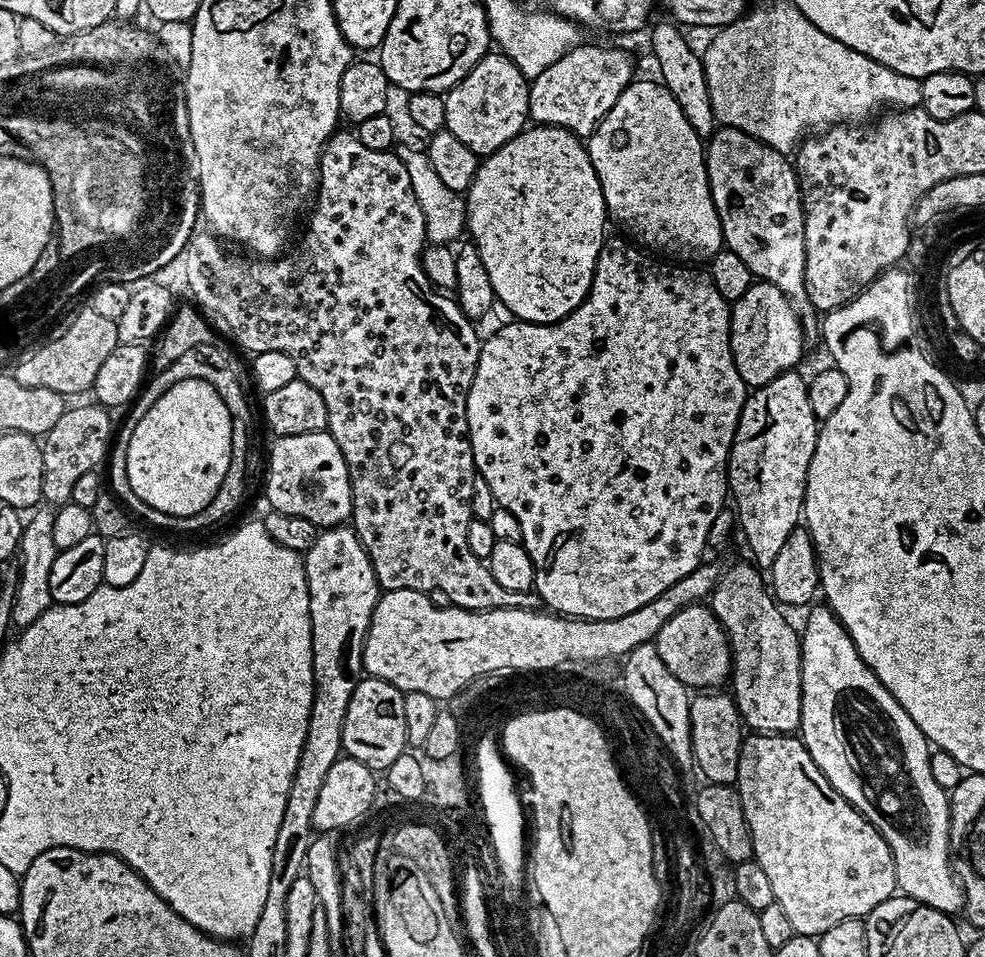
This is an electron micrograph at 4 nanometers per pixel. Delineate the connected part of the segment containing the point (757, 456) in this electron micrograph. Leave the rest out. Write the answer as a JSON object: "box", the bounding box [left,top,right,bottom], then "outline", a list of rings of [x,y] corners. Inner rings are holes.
{"box":[728,371,818,570],"outline":[[[799,371],[783,372],[755,389],[745,399],[744,409],[738,418],[732,449],[728,455],[728,492],[734,503],[735,519],[739,531],[744,531],[744,540],[752,551],[751,559],[766,570],[774,562],[778,549],[790,538],[790,530],[801,523],[806,494],[806,478],[810,470],[810,458],[814,458],[818,421],[810,410],[808,380],[799,376]]]}

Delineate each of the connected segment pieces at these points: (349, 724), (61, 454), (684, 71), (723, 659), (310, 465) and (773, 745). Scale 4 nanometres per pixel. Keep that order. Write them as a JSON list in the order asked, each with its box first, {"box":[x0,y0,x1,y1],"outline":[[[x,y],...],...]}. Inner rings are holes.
[{"box":[342,675,409,774],"outline":[[[370,675],[360,679],[354,694],[350,694],[346,718],[342,722],[343,751],[377,774],[387,770],[390,762],[398,759],[409,747],[403,701],[404,693],[390,682]]]},{"box":[42,403,114,506],"outline":[[[99,403],[80,404],[77,408],[72,406],[65,407],[62,418],[50,426],[50,430],[42,437],[42,497],[49,505],[59,506],[69,503],[74,494],[74,486],[78,483],[78,478],[86,474],[89,470],[97,470],[105,463],[106,457],[110,452],[110,441],[112,434],[114,436],[114,426],[112,430],[112,420],[109,409],[101,406]]]},{"box":[652,23,718,138],"outline":[[[675,23],[660,24],[652,32],[652,52],[656,55],[656,64],[660,67],[659,83],[664,85],[670,94],[682,106],[682,114],[686,114],[686,122],[701,138],[707,138],[716,131],[718,121],[714,114],[714,106],[710,102],[710,86],[706,82],[706,70],[699,51],[688,45],[681,29]],[[680,31],[680,32],[679,32]]]},{"box":[654,603,732,690],"outline":[[[707,603],[691,604],[678,610],[670,622],[662,626],[654,643],[662,662],[670,666],[670,674],[674,674],[674,678],[680,679],[689,689],[712,690],[729,679],[732,649],[728,647],[724,628]]]},{"box":[264,430,352,529],"outline":[[[327,430],[314,434],[294,434],[273,439],[272,453],[268,456],[268,481],[264,492],[268,495],[271,511],[294,514],[296,518],[306,518],[314,522],[317,529],[334,528],[343,525],[352,514],[352,487],[348,477],[348,467],[338,450],[338,442]]]},{"box":[734,734,897,938],"outline":[[[748,734],[743,737],[734,785],[742,798],[748,829],[752,835],[752,855],[768,875],[776,904],[786,910],[797,936],[818,938],[830,926],[853,918],[867,918],[882,902],[897,895],[896,871],[886,838],[861,812],[850,806],[834,786],[814,766],[814,758],[796,734]]]}]

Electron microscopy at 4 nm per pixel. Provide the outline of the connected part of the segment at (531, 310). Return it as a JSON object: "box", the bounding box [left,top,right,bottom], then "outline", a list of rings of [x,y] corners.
{"box":[466,126,606,324],"outline":[[[528,126],[519,132],[510,142],[506,142],[496,152],[483,157],[479,161],[474,182],[466,193],[466,232],[471,243],[475,244],[478,254],[482,254],[482,262],[486,265],[486,274],[490,274],[490,286],[494,290],[497,301],[505,304],[513,312],[515,319],[530,324],[553,324],[569,316],[578,305],[588,297],[588,291],[594,278],[596,259],[602,250],[606,239],[604,232],[606,209],[602,198],[602,186],[594,174],[594,166],[588,157],[587,147],[581,137],[575,136],[564,128],[550,128],[547,126]]]}

